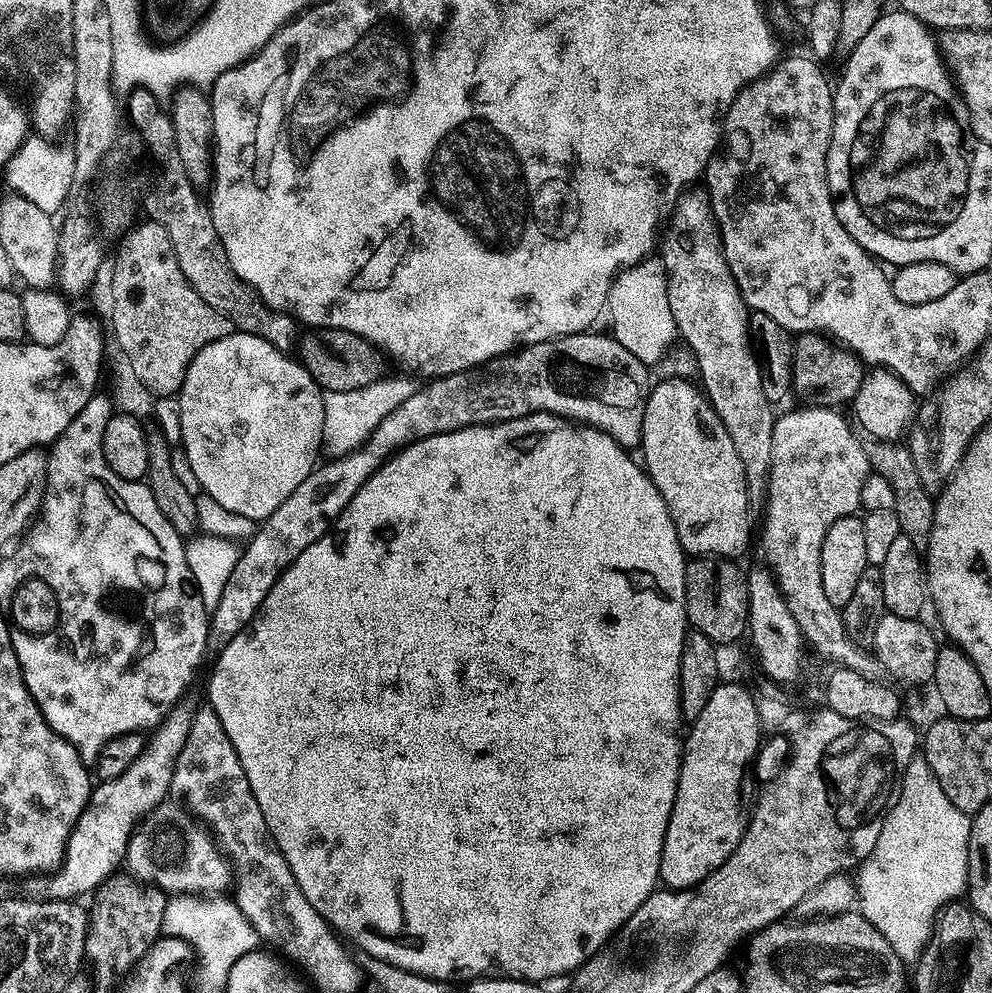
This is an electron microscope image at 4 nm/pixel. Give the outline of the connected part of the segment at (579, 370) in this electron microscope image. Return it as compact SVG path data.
M595 331L579 332L573 336L563 336L557 340L547 340L537 344L526 344L523 348L495 356L475 368L467 368L465 372L437 376L429 379L425 386L417 387L406 402L390 414L386 414L359 447L347 452L345 456L329 459L328 464L321 463L312 469L312 473L255 529L250 539L245 543L237 558L237 565L226 581L226 588L208 618L208 646L213 653L222 649L251 625L252 619L260 611L266 594L270 594L270 586L287 570L294 558L306 550L318 538L327 534L330 522L335 521L341 510L348 505L350 498L358 494L358 490L372 477L376 471L388 461L389 456L395 456L400 449L415 440L430 438L434 434L446 434L459 428L469 428L475 424L498 424L502 420L513 420L529 416L535 412L549 412L551 416L562 416L565 420L579 422L589 428L597 428L599 432L610 434L614 442L618 442L629 450L639 449L642 438L642 414L646 410L646 398L650 391L648 380L649 365L620 345L611 334L595 336Z

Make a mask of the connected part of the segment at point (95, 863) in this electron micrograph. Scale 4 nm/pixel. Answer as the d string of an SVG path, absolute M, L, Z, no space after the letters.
M180 699L164 719L151 729L149 736L152 737L143 741L138 758L130 762L125 772L113 780L99 781L93 787L88 807L80 815L68 839L68 849L64 852L64 863L59 875L60 884L66 891L95 893L97 886L113 875L119 869L116 868L119 864L121 866L125 863L132 833L144 817L169 799L176 759L178 754L182 754L182 746L186 746L186 734L190 734L192 716L198 707L197 701L188 699Z

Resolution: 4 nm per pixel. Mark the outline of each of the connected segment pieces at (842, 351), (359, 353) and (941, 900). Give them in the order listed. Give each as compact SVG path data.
M801 332L792 345L792 387L809 396L820 406L847 405L858 394L858 386L866 375L866 365L851 348L841 346L835 339L818 332Z
M325 327L323 330L308 331L312 332L299 333L298 359L324 392L358 390L362 386L370 386L370 382L379 380L385 375L385 357L369 340L363 340L358 334L341 328Z
M913 758L910 766L906 766L900 796L884 819L878 842L858 868L858 911L878 930L878 934L882 934L882 938L886 938L886 942L890 942L894 954L898 954L905 965L912 966L919 961L934 935L937 919L945 905L965 895L971 829L972 816L958 810L954 802L946 798L946 790L938 786L938 778L934 778L923 758Z

